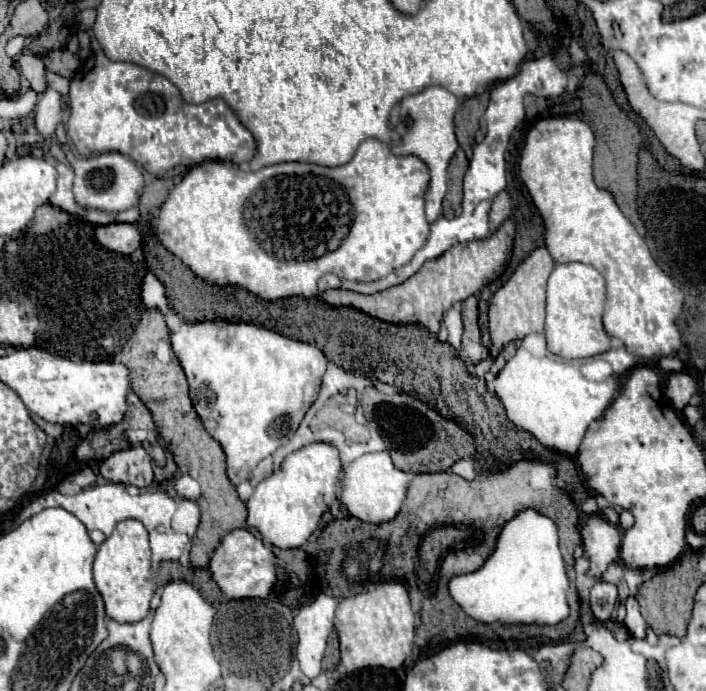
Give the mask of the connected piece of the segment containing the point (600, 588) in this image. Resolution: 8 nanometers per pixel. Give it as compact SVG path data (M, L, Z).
M600 581L592 587L590 591L590 605L594 611L596 621L608 621L612 617L612 611L616 607L616 599L618 599L618 587L608 583L608 581Z

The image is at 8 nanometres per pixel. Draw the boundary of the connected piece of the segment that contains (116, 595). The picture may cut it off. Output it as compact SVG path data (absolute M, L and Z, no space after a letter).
M124 519L116 525L114 533L100 545L94 559L94 583L104 599L106 615L118 623L142 621L150 611L150 599L156 583L150 571L150 545L148 531L136 519Z

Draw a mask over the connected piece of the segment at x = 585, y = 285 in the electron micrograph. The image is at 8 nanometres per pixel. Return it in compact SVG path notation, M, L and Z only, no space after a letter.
M578 261L556 263L546 285L546 343L554 355L560 355L564 359L586 359L602 353L598 357L606 359L612 365L614 373L622 375L634 365L646 361L630 355L624 347L618 349L618 345L612 345L610 349L610 337L602 327L604 301L606 301L606 287L604 277L600 275L598 269Z

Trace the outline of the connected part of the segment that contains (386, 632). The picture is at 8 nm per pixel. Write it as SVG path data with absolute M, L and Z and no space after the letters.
M397 580L374 583L366 591L340 601L334 617L334 627L340 639L340 671L352 673L364 667L398 669L412 653L416 613L410 607L408 591Z

